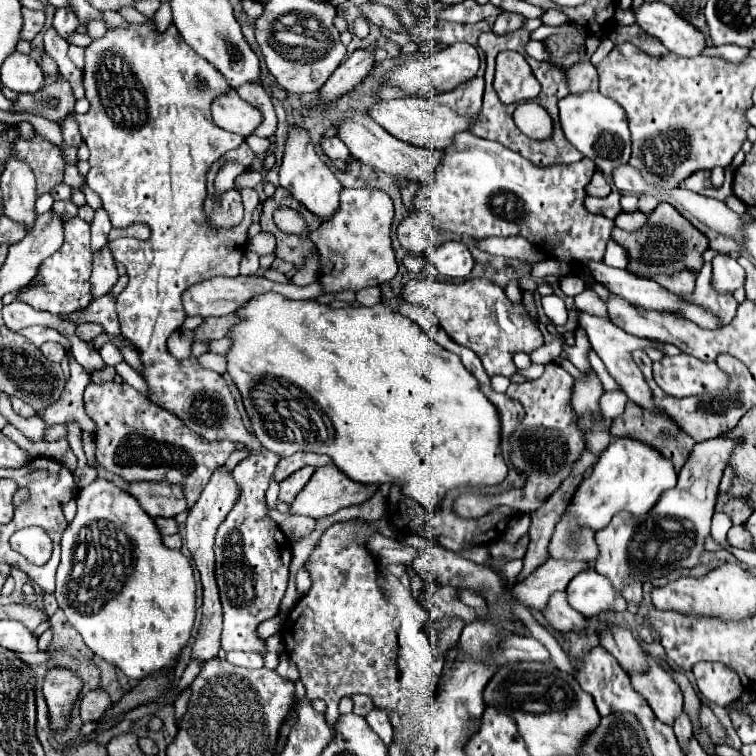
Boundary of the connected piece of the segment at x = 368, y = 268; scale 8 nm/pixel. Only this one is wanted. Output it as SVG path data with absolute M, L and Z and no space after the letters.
M343 188L341 206L337 214L323 222L321 228L309 234L317 250L321 252L319 282L327 292L337 290L359 292L367 286L379 286L389 282L397 274L395 252L391 248L391 222L393 222L393 202L377 188Z

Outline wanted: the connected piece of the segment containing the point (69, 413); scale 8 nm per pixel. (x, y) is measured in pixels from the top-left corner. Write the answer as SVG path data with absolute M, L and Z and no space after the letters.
M71 360L71 378L67 380L65 390L61 392L61 398L43 408L43 412L39 414L41 420L49 426L77 422L83 432L93 432L95 424L89 420L83 408L83 390L89 384L89 380L91 376L83 370L83 366Z

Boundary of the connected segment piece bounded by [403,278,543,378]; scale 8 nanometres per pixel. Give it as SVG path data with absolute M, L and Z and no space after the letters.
M417 278L417 280L409 280L403 286L403 298L407 302L413 302L421 308L431 310L437 318L441 328L461 346L471 348L483 362L483 368L489 376L501 374L501 376L513 376L517 372L515 364L513 364L513 354L515 352L527 352L531 354L533 350L537 350L539 346L543 346L543 336L539 332L539 328L529 320L527 312L523 306L513 306L511 300L505 296L503 288L499 288L497 284L491 284L485 278L469 278L465 282L437 282L433 278Z

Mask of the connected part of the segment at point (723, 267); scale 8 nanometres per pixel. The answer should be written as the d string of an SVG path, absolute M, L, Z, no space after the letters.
M719 254L713 258L713 288L717 292L733 294L737 288L745 286L745 272L739 266L737 260L733 260L729 254Z

